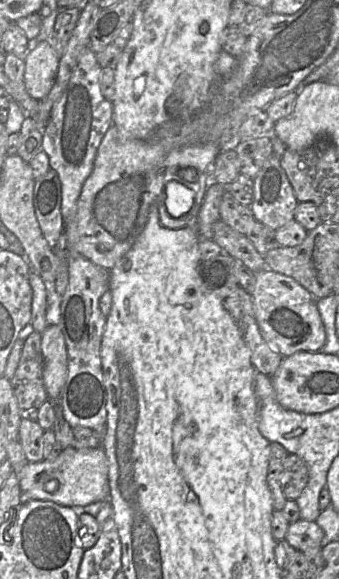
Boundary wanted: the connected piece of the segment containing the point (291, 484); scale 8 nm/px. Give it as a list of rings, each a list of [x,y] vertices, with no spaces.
[[[289,453],[283,461],[280,483],[284,496],[296,501],[309,481],[309,471],[305,462],[297,455]]]

